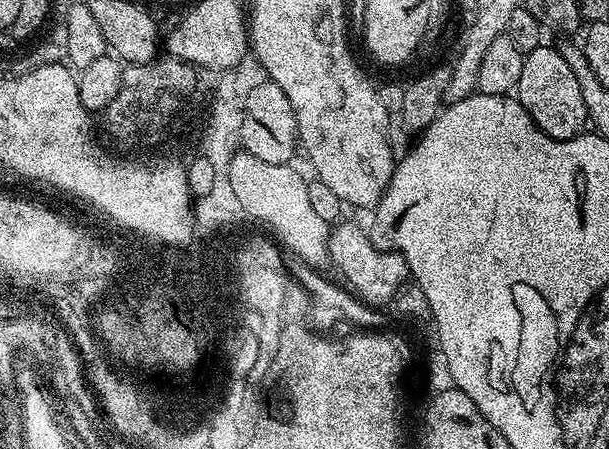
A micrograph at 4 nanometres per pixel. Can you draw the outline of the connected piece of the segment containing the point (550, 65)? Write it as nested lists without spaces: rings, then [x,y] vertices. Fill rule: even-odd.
[[[542,45],[524,56],[522,77],[518,77],[514,95],[538,129],[555,139],[572,139],[581,134],[584,123],[586,127],[589,122],[582,89],[578,89],[578,77],[574,77],[570,65],[566,65],[566,57],[562,57],[555,46]]]

